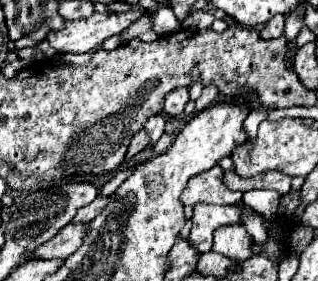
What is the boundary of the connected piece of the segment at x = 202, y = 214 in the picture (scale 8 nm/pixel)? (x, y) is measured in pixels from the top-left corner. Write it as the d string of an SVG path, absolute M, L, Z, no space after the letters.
M196 205L192 217L192 231L188 239L200 253L210 251L214 231L224 225L242 225L242 215L242 205Z

